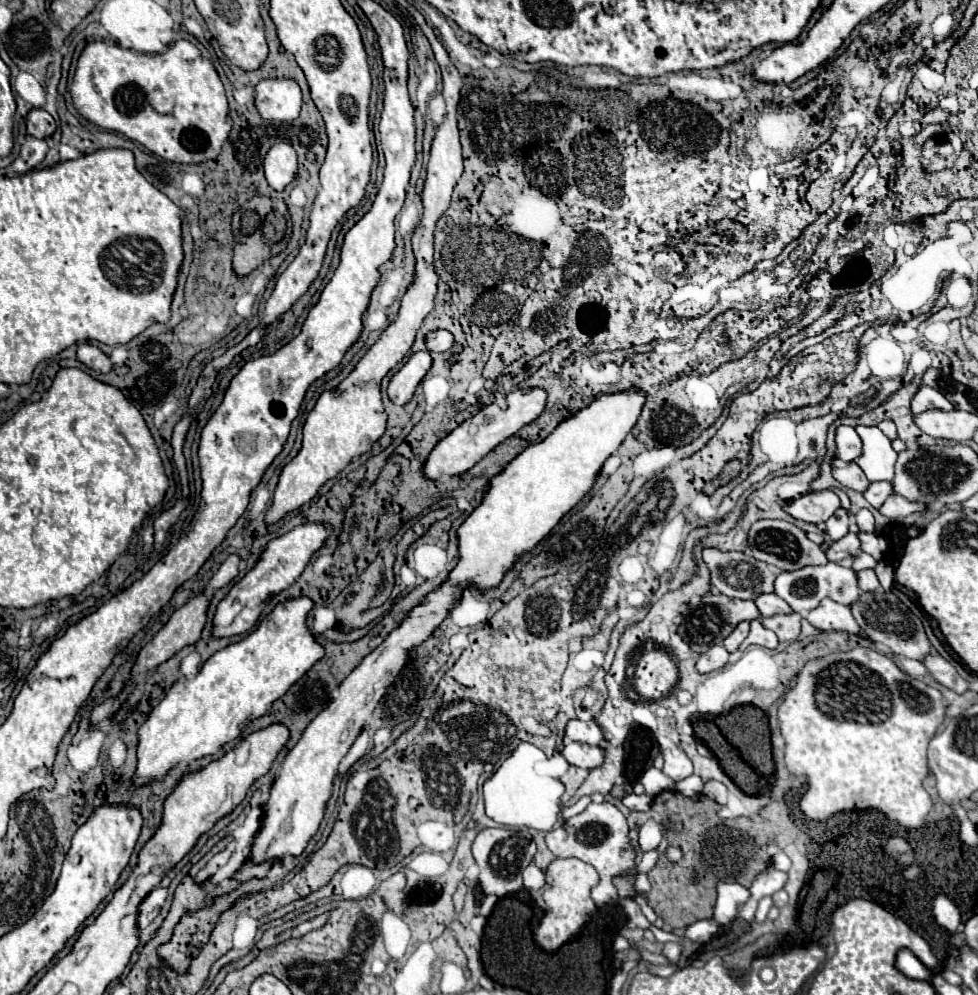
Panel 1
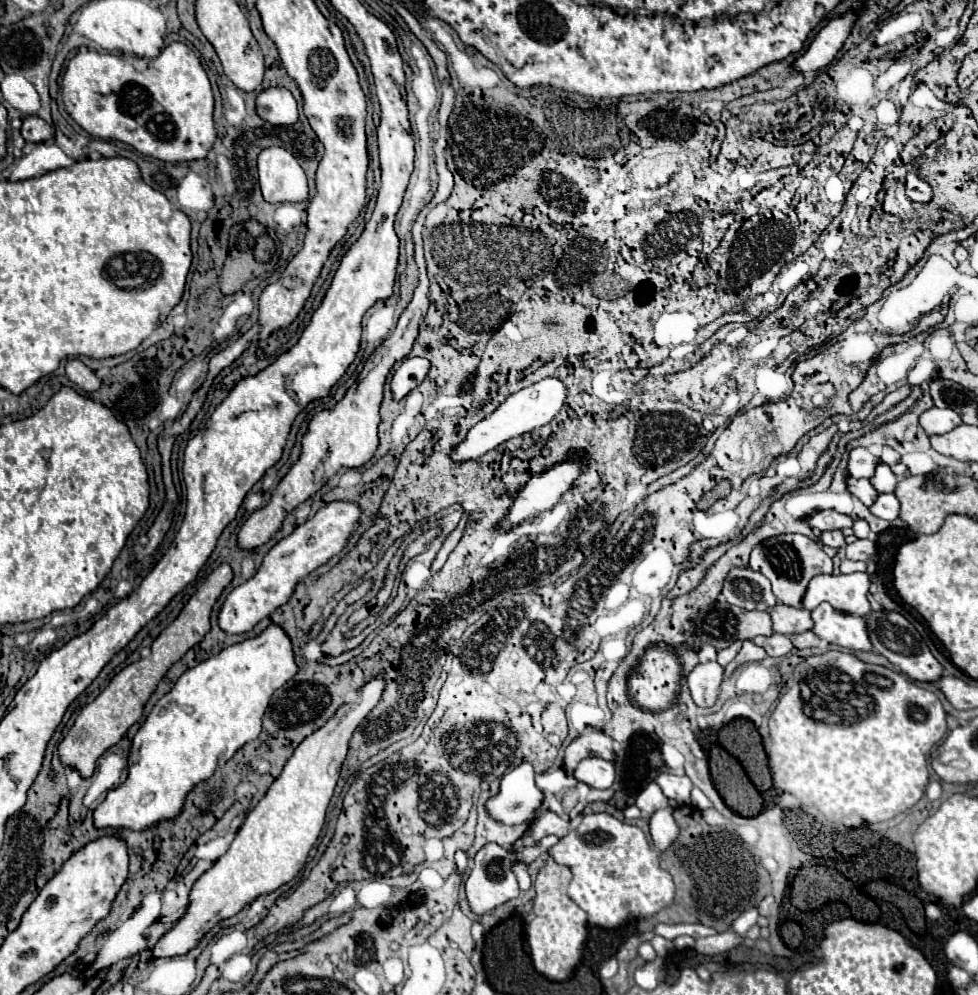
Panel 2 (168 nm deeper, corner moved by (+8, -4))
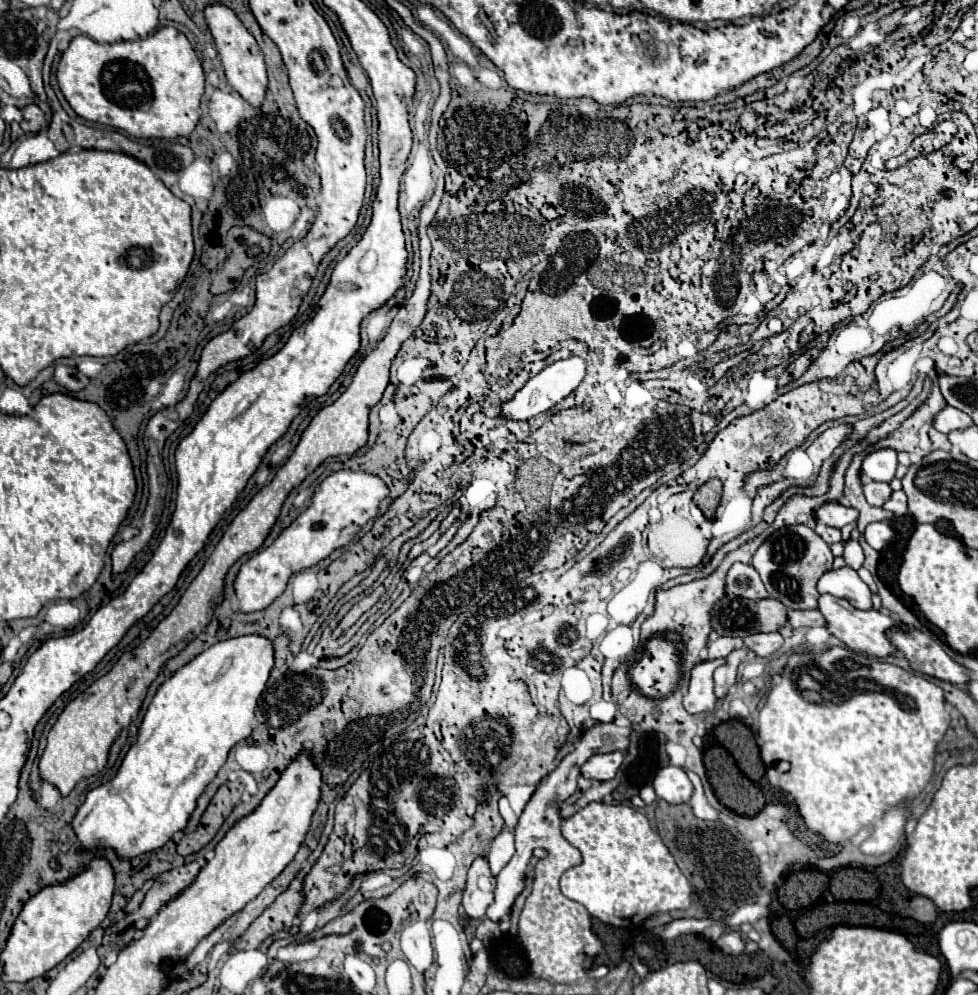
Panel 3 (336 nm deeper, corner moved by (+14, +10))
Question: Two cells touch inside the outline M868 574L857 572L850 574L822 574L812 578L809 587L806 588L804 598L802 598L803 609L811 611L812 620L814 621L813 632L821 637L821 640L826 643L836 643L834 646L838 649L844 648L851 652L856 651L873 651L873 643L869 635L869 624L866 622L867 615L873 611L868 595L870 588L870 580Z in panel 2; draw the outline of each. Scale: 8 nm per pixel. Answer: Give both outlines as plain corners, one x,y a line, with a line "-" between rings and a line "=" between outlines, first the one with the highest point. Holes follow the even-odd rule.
822,574
812,578
802,598
803,609
812,611
823,602
830,603
836,611
867,618
873,611
868,595
870,580
868,574
=
823,602
816,609
811,611
812,620
814,621
813,632
821,637
821,640
826,643
836,643
834,646
838,649
844,648
851,652
856,651
873,651
873,643
871,642
869,635
869,624
866,622
866,618
856,617
853,615
846,615
841,611
836,611
830,603

